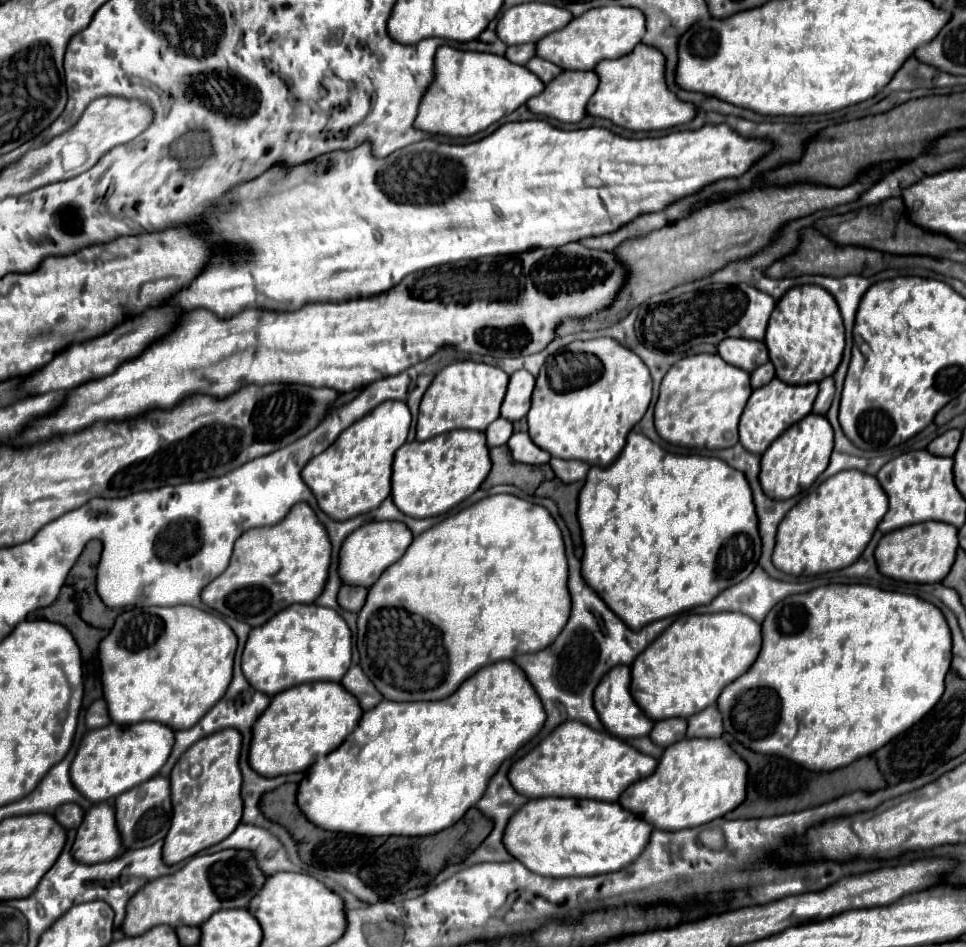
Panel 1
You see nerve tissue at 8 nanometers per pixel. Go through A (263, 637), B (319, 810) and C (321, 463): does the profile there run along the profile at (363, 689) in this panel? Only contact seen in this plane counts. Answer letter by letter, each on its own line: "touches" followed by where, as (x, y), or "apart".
A: touches (346, 673)
B: touches (373, 707)
C: apart

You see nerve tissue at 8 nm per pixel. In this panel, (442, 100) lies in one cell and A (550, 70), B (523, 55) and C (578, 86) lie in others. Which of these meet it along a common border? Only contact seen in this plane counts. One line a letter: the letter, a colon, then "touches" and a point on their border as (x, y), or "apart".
A: touches (534, 74)
B: touches (512, 61)
C: touches (535, 95)

